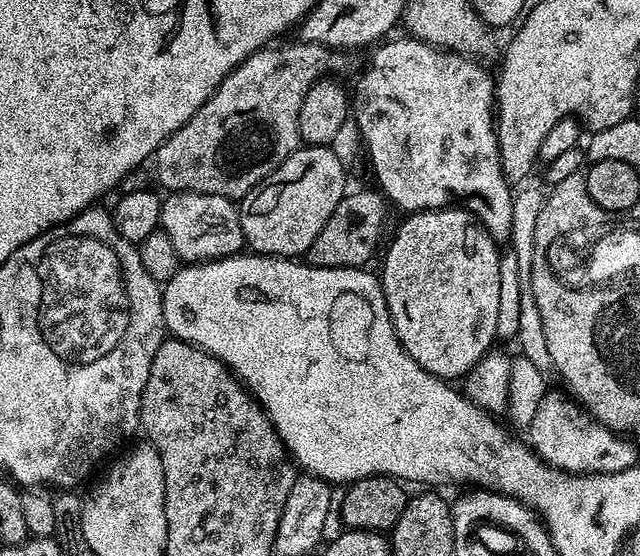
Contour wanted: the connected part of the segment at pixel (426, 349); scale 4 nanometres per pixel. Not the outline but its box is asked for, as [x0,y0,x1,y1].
[383,206,500,381]

